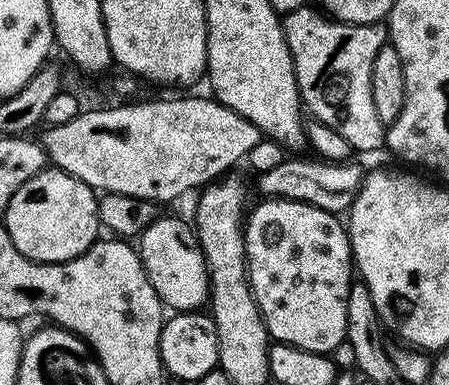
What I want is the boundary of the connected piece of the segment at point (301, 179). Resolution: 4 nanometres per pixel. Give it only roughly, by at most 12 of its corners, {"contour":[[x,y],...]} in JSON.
{"contour":[[292,159],[255,176],[264,199],[344,213],[365,172],[356,161]]}

